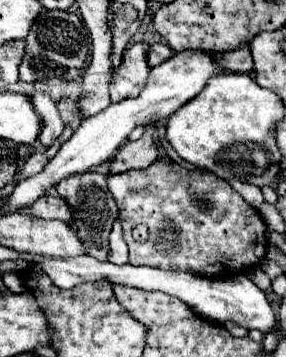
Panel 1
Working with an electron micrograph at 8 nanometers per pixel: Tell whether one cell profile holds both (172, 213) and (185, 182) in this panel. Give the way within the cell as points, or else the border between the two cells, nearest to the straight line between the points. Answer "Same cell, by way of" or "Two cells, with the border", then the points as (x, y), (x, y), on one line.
Same cell, by way of (179, 209)

